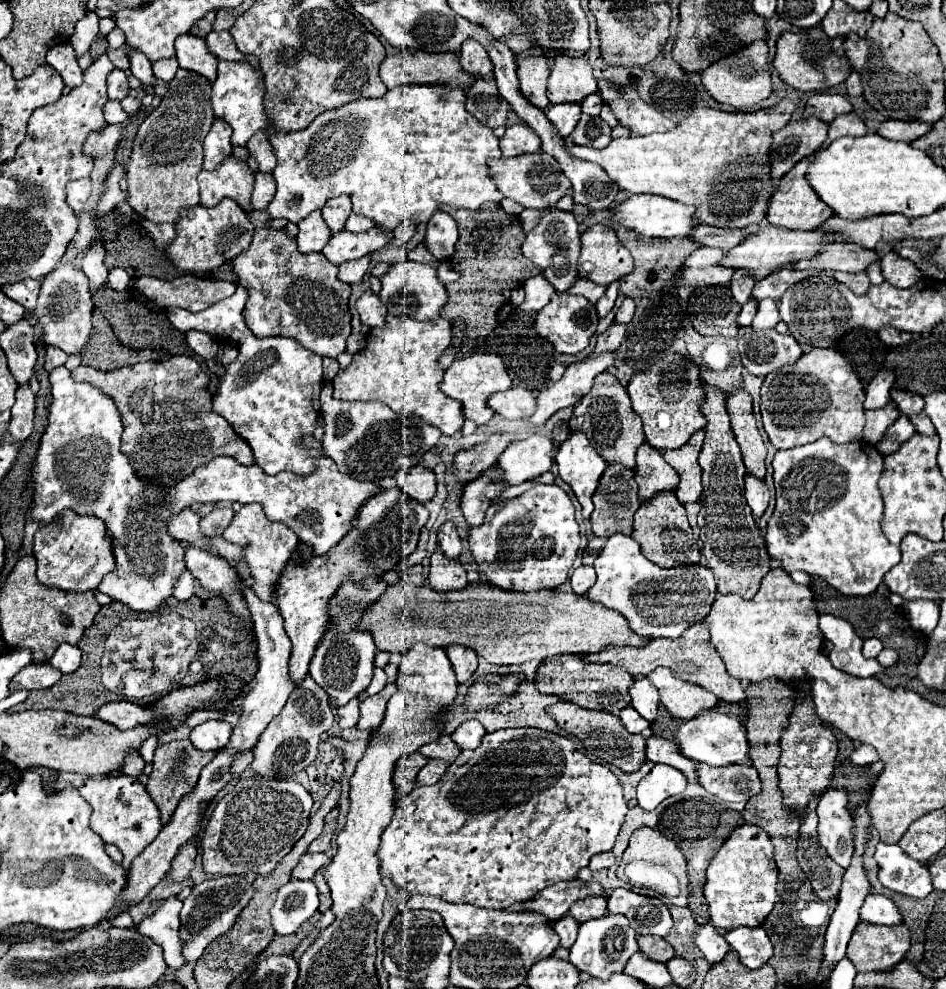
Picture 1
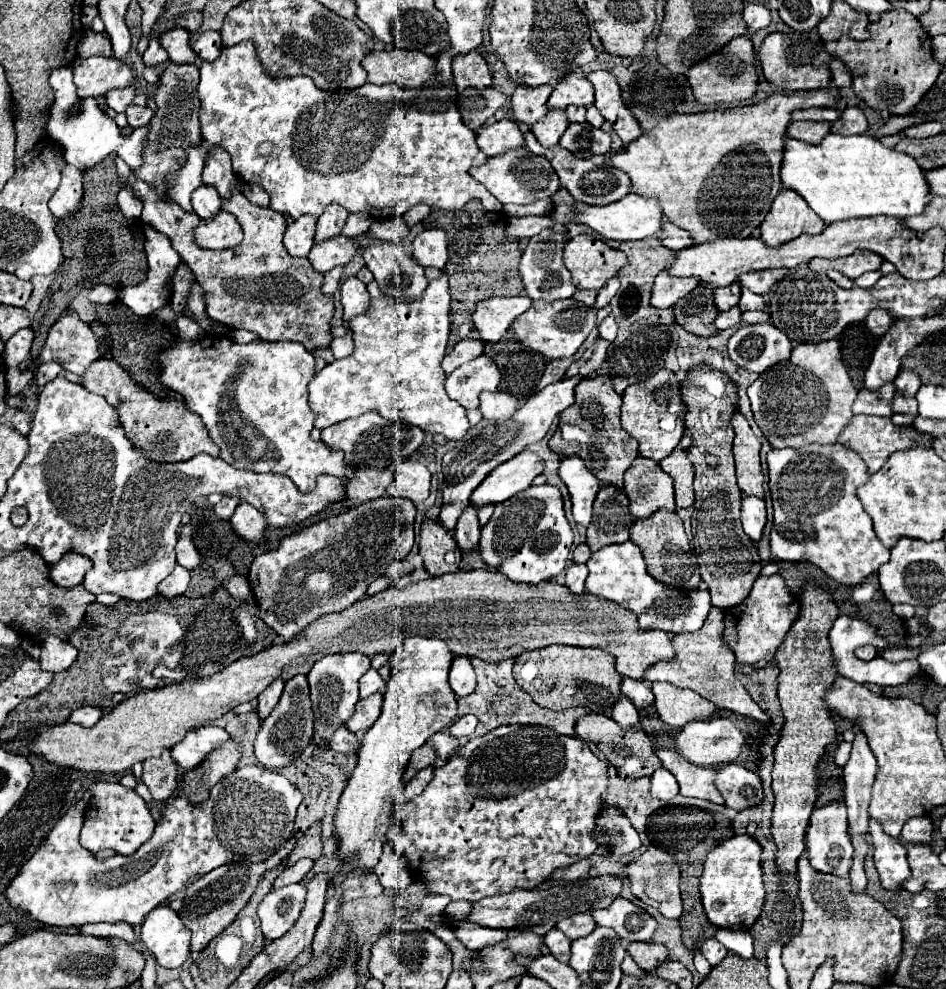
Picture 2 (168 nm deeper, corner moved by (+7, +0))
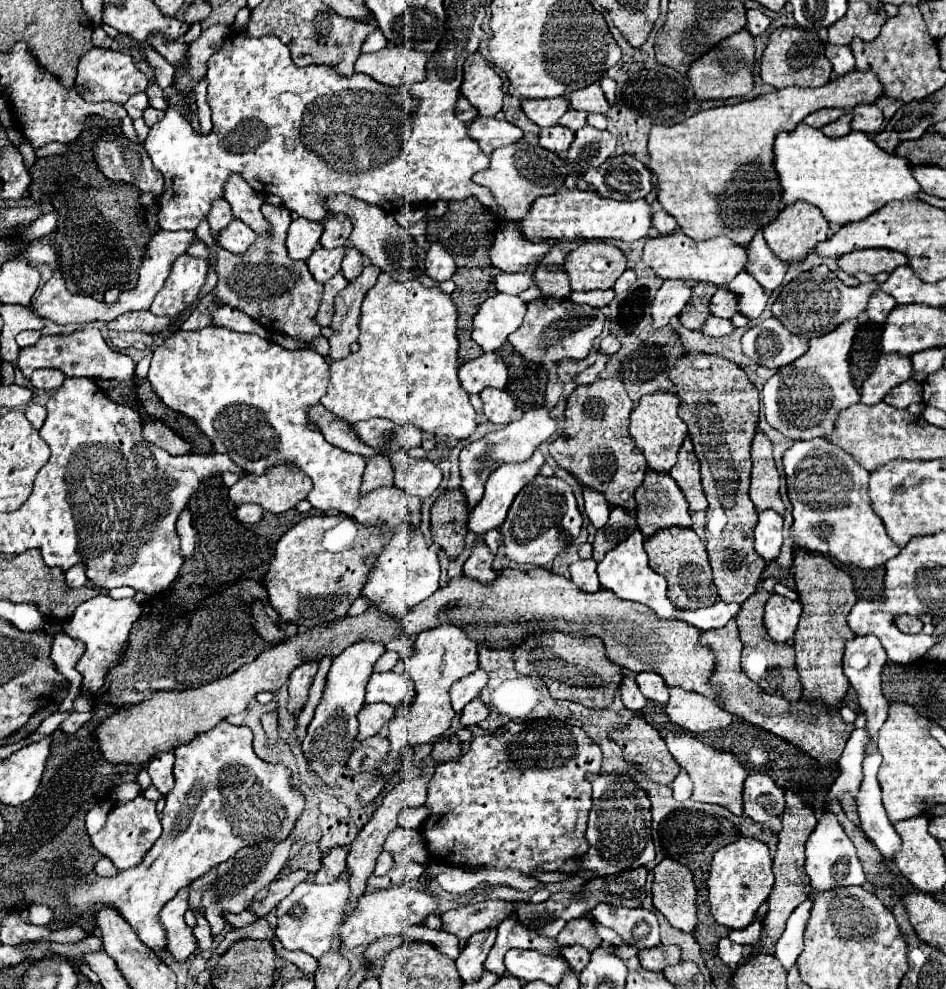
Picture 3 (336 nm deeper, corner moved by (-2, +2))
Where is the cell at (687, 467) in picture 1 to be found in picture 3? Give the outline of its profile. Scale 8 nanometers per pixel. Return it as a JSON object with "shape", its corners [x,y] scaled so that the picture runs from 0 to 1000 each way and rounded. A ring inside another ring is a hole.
{"shape":[[[728,442],[722,446],[720,456],[718,456],[718,466],[707,476],[707,480],[716,486],[722,501],[726,503],[728,517],[747,515],[747,505],[745,505],[745,498],[743,498],[741,480],[739,480],[739,464],[735,462],[733,448],[730,448]]]}

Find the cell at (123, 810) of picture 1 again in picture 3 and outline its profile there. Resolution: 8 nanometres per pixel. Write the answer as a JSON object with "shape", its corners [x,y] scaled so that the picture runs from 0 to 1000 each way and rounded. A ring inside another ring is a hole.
{"shape":[[[147,804],[141,810],[124,812],[115,820],[113,832],[109,834],[109,838],[105,842],[96,844],[96,852],[100,854],[100,858],[107,865],[115,867],[124,879],[134,879],[134,877],[149,873],[151,865],[155,862],[155,858],[160,858],[164,854],[168,844],[170,844],[170,830],[164,820],[164,810],[158,810],[151,804]]]}

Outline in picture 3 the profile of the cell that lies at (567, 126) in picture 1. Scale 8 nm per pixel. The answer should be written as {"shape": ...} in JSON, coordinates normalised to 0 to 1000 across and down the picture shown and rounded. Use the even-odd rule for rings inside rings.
{"shape":[[[585,126],[585,128],[578,128],[578,130],[572,130],[570,134],[570,145],[580,151],[580,153],[587,153],[587,155],[595,155],[601,151],[606,143],[606,134],[604,130],[595,130],[595,126]]]}

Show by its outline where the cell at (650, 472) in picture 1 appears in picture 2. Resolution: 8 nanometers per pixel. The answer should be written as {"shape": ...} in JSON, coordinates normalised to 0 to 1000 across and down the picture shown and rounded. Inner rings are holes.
{"shape":[[[670,464],[660,480],[660,498],[666,505],[666,519],[670,525],[683,525],[698,515],[715,517],[710,482],[689,464]]]}

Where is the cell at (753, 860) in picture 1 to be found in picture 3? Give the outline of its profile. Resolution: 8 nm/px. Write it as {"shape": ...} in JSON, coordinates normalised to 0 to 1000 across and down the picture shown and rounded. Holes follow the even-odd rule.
{"shape":[[[783,846],[781,850],[762,856],[752,873],[747,901],[749,915],[756,931],[771,939],[785,939],[794,935],[802,915],[813,907],[817,897],[817,881],[815,881],[815,865],[811,854],[798,850],[794,846]]]}

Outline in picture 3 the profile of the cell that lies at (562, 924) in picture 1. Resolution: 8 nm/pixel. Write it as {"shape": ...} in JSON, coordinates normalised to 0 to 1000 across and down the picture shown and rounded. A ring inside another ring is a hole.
{"shape":[[[604,956],[604,958],[591,958],[593,960],[593,966],[599,970],[599,974],[604,976],[604,980],[608,982],[608,984],[612,984],[621,974],[623,974],[623,962],[621,960],[616,960],[616,958],[608,958],[608,956]]]}

